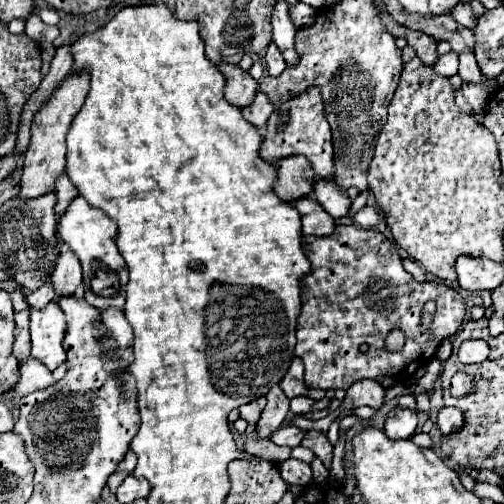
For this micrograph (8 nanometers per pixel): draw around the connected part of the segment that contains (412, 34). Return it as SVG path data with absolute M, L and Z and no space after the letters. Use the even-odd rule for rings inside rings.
M377 7L377 11L379 11L379 17L381 17L383 25L385 25L393 35L397 35L397 37L405 37L405 39L409 41L409 45L417 51L417 57L419 57L425 65L431 67L431 65L437 63L439 53L437 53L437 41L435 41L433 37L429 37L429 35L425 35L425 33L419 33L419 31L411 31L409 27L397 25L397 23L391 21L389 15L387 15L385 11L381 11L379 7Z

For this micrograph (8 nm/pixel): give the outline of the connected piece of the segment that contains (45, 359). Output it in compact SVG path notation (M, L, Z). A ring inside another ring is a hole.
M49 303L41 311L31 309L31 355L49 371L55 371L65 361L65 349L61 347L63 333L65 315L57 303Z

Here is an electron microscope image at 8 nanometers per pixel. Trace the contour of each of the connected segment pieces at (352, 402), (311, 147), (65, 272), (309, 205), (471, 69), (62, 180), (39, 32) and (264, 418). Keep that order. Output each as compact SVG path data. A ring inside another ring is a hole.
M361 379L347 389L347 395L343 399L343 409L357 409L361 405L379 409L385 403L385 393L387 389L379 381Z
M311 87L299 97L289 99L275 109L275 113L267 121L265 139L259 153L269 163L275 163L279 159L293 157L293 155L305 155L311 161L317 177L321 179L333 177L333 141L331 141L331 129L323 111L323 99L319 93L319 87Z
M63 245L53 271L53 285L57 295L71 295L75 287L81 283L81 279L83 279L83 273L81 273L81 263L77 261L77 255L69 251L67 245Z
M303 197L293 203L295 209L301 213L303 219L303 235L315 235L315 237L327 237L335 229L335 219L329 217L329 213L317 201Z
M463 51L459 55L459 75L465 79L465 81L473 81L473 83L479 83L483 89L489 89L487 85L487 79L485 75L479 71L479 65L475 61L475 55L471 51Z
M63 173L59 179L57 179L57 185L55 185L55 195L57 195L57 205L55 205L55 217L59 221L61 213L65 211L65 207L69 207L69 201L73 197L79 197L77 193L77 187L69 181L69 175Z
M33 13L25 23L27 23L25 33L27 33L33 41L37 41L37 43L41 43L41 45L53 43L53 41L57 39L57 35L59 35L59 29L57 29L57 27L51 27L51 25L45 25L45 23L39 19L37 13Z
M275 385L267 395L267 405L261 413L261 419L257 421L259 439L269 439L271 433L275 433L281 427L287 413L289 413L289 399L281 391L281 387Z

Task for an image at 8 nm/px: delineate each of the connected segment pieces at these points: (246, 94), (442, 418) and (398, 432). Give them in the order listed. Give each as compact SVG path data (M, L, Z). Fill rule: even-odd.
M221 63L217 67L225 75L225 79L227 79L225 99L229 103L233 103L235 107L239 107L239 109L251 105L251 101L255 97L255 91L257 91L257 81L247 71L243 71L237 65L225 65L225 63Z
M443 407L439 411L439 429L443 435L449 435L453 431L459 431L465 423L465 415L455 407Z
M399 409L395 417L385 421L385 435L389 439L409 439L417 427L417 413L411 409Z

